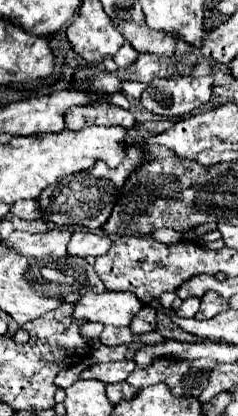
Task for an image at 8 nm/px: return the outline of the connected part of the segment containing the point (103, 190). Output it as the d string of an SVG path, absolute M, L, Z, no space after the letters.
M136 144L126 150L124 162L114 170L108 168L104 162L98 162L88 172L78 172L74 176L66 176L66 178L58 180L56 184L48 186L38 198L44 220L54 222L58 226L86 226L92 230L102 228L104 222L108 220L108 214L112 212L112 206L116 204L120 188L124 186L130 172L134 172L134 168L140 166L140 162L142 162L142 146Z

